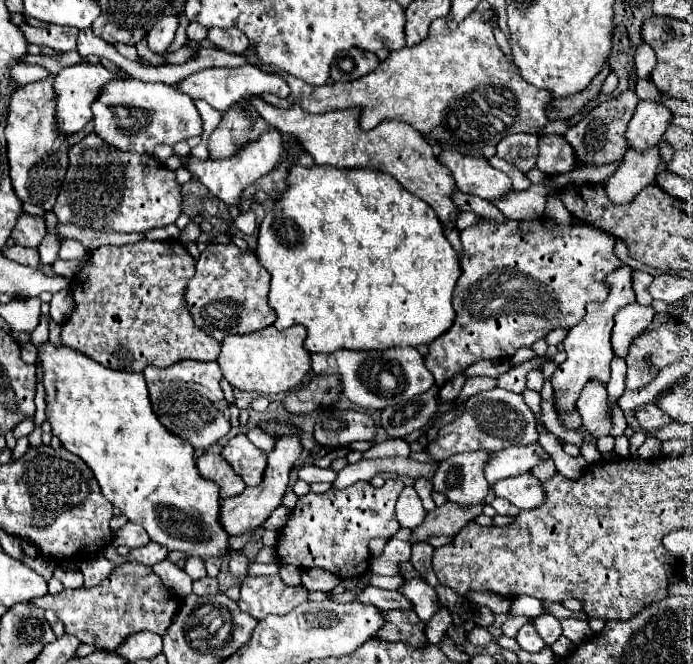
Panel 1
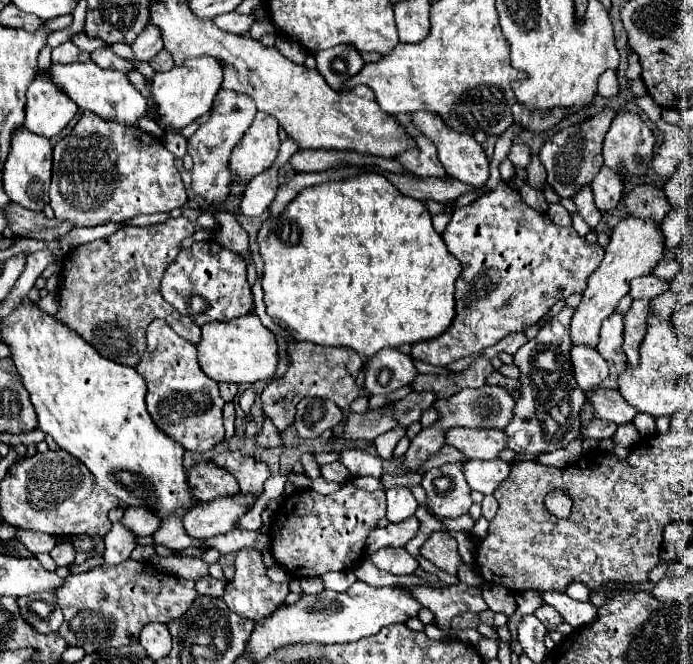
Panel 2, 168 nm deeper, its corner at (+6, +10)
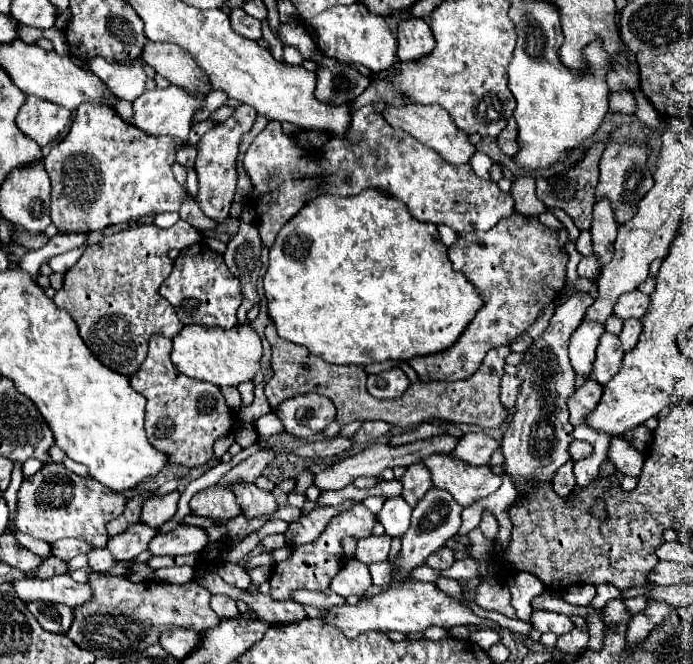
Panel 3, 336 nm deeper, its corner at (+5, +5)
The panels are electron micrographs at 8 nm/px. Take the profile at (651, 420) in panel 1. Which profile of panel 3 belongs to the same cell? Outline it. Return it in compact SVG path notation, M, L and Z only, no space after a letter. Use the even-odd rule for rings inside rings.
M586 379L582 387L576 387L576 391L570 395L570 401L566 401L570 411L570 423L574 427L584 423L584 415L596 407L600 397L602 397L602 385L598 385L596 381Z

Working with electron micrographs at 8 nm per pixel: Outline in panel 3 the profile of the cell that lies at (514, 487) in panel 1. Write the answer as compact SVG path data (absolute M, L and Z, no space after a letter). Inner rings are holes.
M434 453L434 457L426 457L420 463L426 463L432 485L448 491L462 507L488 497L502 485L502 477L492 473L490 467L466 465L464 461L450 457L450 453Z

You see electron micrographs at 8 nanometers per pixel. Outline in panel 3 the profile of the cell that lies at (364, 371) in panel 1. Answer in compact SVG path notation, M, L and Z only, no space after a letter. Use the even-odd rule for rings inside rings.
M394 367L382 375L368 375L366 387L368 393L376 399L396 399L410 387L410 379L402 369Z

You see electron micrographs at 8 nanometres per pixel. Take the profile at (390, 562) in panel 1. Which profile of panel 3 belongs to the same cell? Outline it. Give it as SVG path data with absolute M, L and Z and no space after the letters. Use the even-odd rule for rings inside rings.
M382 561L382 563L376 563L370 567L370 573L372 573L372 583L376 587L384 587L384 585L390 585L392 581L392 571L394 571L394 565L390 561Z

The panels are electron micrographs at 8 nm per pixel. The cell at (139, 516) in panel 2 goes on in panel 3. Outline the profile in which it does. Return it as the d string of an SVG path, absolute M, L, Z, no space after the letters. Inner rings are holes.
M172 491L168 495L156 495L152 499L148 499L144 503L144 509L142 509L142 517L140 521L148 523L150 527L154 529L160 529L166 521L170 521L174 515L176 515L176 505L178 505L178 499L180 499L180 493Z

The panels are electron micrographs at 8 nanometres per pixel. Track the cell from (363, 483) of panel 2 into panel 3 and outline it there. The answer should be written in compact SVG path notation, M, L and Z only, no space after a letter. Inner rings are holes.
M344 501L338 507L318 507L318 509L312 509L310 515L302 515L296 523L290 523L288 531L284 533L286 545L298 547L298 545L304 545L304 543L312 543L324 531L324 527L328 525L328 521L334 515L350 509L352 505L354 505L354 501Z

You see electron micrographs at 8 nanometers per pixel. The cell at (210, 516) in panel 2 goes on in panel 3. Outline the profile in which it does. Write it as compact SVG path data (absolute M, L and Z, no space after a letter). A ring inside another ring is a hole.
M178 525L170 533L158 533L150 541L148 551L152 555L188 555L188 553L200 553L206 545L208 537L204 529Z

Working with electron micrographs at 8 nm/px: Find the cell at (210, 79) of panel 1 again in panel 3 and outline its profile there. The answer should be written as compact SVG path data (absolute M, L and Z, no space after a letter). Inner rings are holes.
M170 85L166 89L154 89L146 91L142 97L138 97L132 103L132 125L148 135L172 135L172 137L182 137L188 139L190 127L192 127L192 117L194 113L202 107L204 97L194 97L182 91L176 85Z

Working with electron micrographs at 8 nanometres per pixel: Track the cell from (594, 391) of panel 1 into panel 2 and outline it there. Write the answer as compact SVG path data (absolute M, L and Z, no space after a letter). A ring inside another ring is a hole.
M589 346L571 348L571 362L575 380L583 392L593 392L593 388L597 388L609 376L607 362L597 350L591 350Z

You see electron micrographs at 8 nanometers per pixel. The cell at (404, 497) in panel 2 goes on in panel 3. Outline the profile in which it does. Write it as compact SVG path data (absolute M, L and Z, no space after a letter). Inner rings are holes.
M392 497L386 499L382 511L378 513L378 523L384 525L386 535L402 537L410 527L410 515L412 515L412 507L406 505L402 497Z

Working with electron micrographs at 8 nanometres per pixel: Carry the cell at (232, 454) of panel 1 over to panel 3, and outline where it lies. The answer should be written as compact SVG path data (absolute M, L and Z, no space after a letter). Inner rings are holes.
M254 483L250 485L232 485L232 493L236 495L238 505L242 507L244 517L264 517L278 511L278 503L274 501L272 493L258 489Z

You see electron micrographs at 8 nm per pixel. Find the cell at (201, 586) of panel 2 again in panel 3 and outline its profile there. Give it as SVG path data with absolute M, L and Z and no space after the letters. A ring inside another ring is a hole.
M214 595L210 605L218 613L218 617L222 617L222 619L234 619L234 617L240 615L238 609L236 609L236 601L226 597L226 595Z

